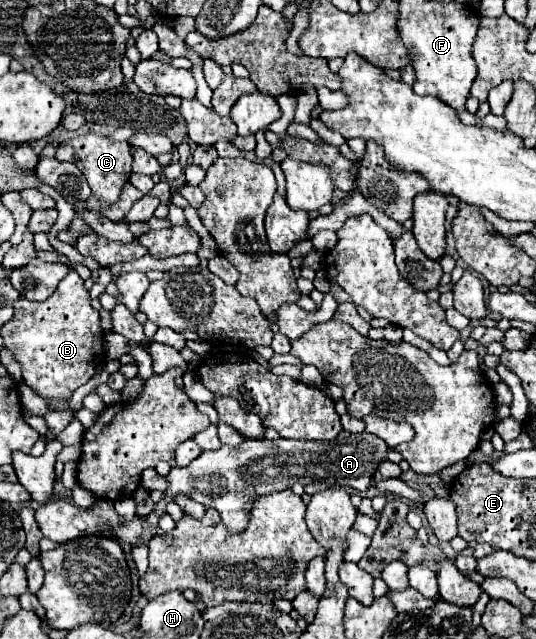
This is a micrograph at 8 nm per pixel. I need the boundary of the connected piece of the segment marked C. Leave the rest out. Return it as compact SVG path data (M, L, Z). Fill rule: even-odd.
M86 134L78 136L76 140L70 140L62 144L56 152L58 160L68 160L78 164L78 168L84 172L84 178L88 180L92 194L98 200L104 200L108 204L114 204L120 196L122 186L130 178L132 172L132 154L130 154L130 144L128 142L112 142L108 136L102 134Z

